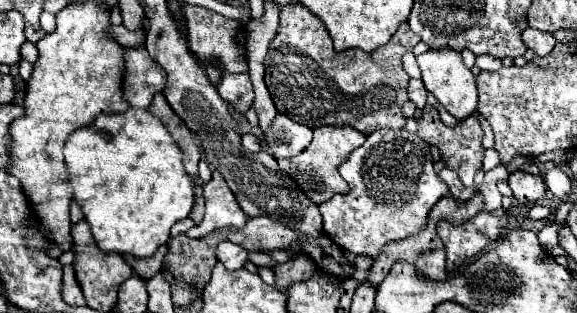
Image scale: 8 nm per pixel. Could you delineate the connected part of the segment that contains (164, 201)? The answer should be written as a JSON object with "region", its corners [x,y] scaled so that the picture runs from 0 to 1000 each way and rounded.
{"region":[[[222,345],[215,364],[173,364],[159,403],[125,422],[107,486],[125,639],[139,652],[177,805],[256,824],[291,773],[298,716],[326,696],[333,671],[336,607],[315,530],[315,479],[256,351]]]}

